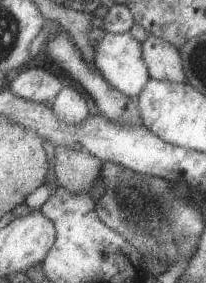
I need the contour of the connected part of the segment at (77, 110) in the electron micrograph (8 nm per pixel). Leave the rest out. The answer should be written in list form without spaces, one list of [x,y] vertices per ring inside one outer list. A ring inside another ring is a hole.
[[[65,87],[54,99],[54,110],[69,125],[81,125],[91,115],[91,105],[77,87]]]

